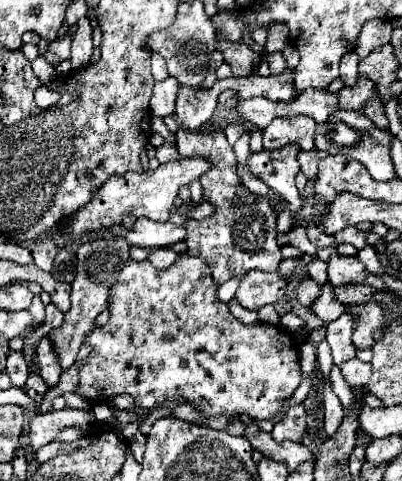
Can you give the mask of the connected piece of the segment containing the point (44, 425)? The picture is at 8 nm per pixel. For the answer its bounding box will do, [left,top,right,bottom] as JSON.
[27,408,95,452]

